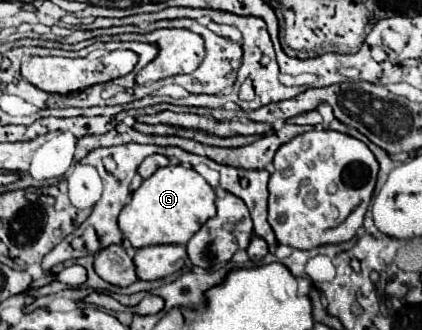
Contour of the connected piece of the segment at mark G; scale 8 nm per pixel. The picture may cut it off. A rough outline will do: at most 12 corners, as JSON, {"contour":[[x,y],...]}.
{"contour":[[158,169],[118,227],[134,249],[186,245],[216,213],[194,169]]}

